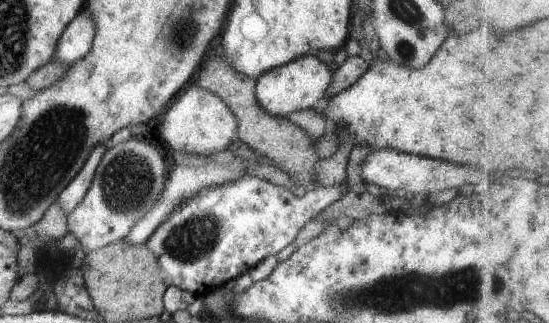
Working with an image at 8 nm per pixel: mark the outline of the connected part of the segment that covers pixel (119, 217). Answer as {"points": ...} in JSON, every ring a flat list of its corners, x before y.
{"points":[[134,138,106,150,106,156,102,156,102,160,96,168,90,189,86,192,82,202,67,216,69,232,76,237,86,253,120,241,136,224,136,220,146,216,147,210,158,202,162,188,166,184,167,173,172,165,169,159,164,159,164,156,156,148,148,146,140,140,134,140]]}

